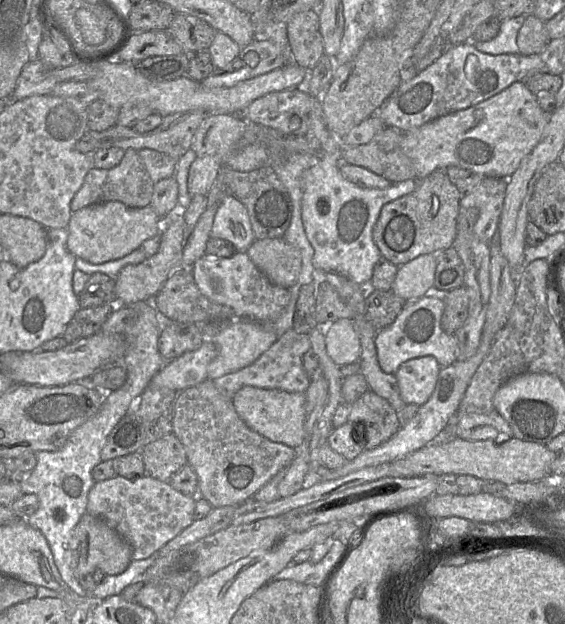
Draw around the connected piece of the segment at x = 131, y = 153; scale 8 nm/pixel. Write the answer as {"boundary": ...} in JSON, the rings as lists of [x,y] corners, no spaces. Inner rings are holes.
{"boundary":[[[134,149],[125,150],[119,164],[110,169],[91,168],[81,186],[74,195],[70,207],[75,212],[83,207],[107,201],[119,201],[130,208],[150,206],[154,183],[149,177],[146,168]]]}

